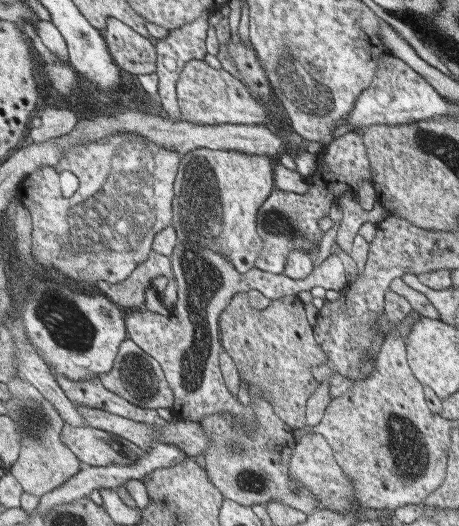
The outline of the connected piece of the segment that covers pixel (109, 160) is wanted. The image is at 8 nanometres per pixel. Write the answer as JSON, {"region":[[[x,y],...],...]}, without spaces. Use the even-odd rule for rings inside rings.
{"region":[[[120,132],[96,142],[84,142],[66,152],[59,166],[44,166],[27,177],[19,199],[31,211],[37,269],[57,269],[65,275],[97,287],[99,280],[113,284],[127,280],[155,253],[159,233],[173,224],[173,198],[183,154],[169,150],[146,136]]]}

